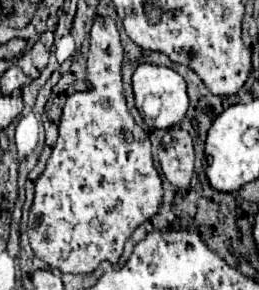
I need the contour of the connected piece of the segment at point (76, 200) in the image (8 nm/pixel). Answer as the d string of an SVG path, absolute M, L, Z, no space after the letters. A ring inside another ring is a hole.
M99 16L91 28L91 48L87 58L87 90L71 94L65 102L59 138L47 160L45 172L35 182L35 200L29 212L29 242L33 254L69 274L91 274L103 260L117 262L123 244L137 226L157 214L163 202L163 182L153 164L151 140L147 132L133 120L121 82L123 46L113 18Z

